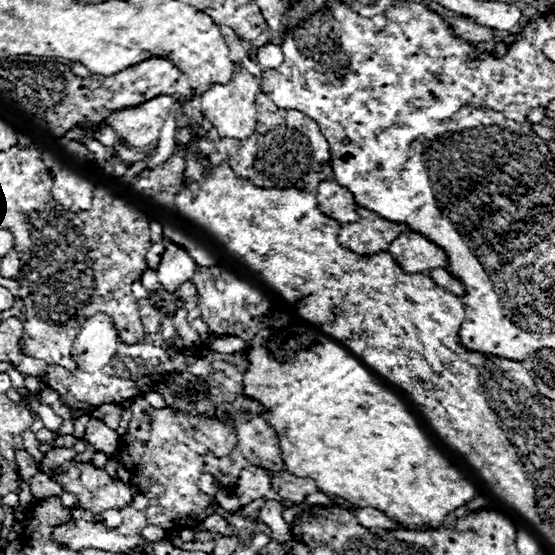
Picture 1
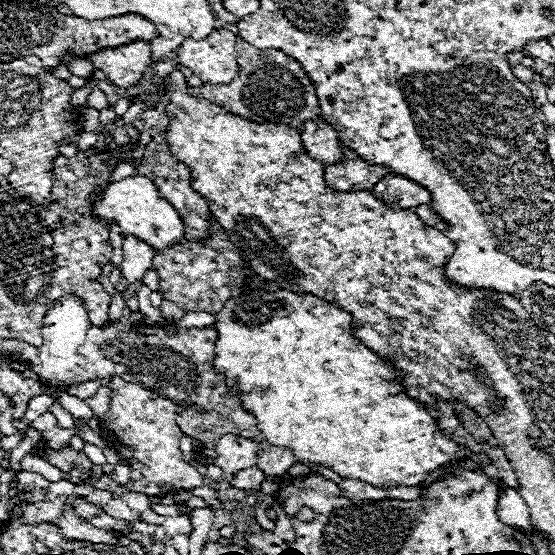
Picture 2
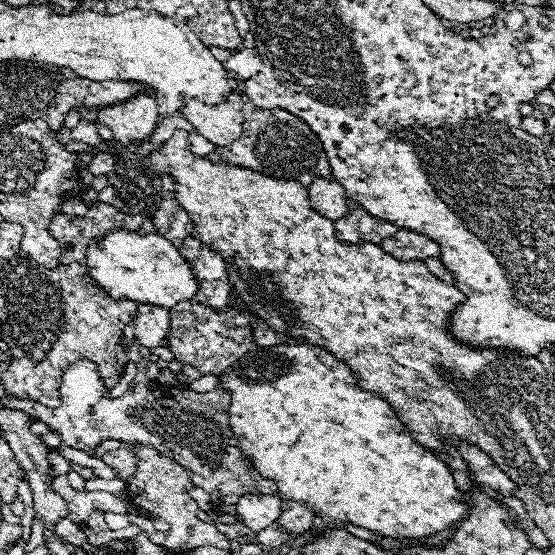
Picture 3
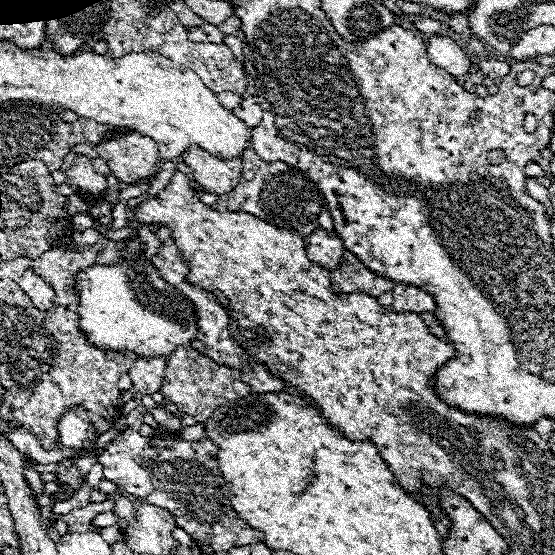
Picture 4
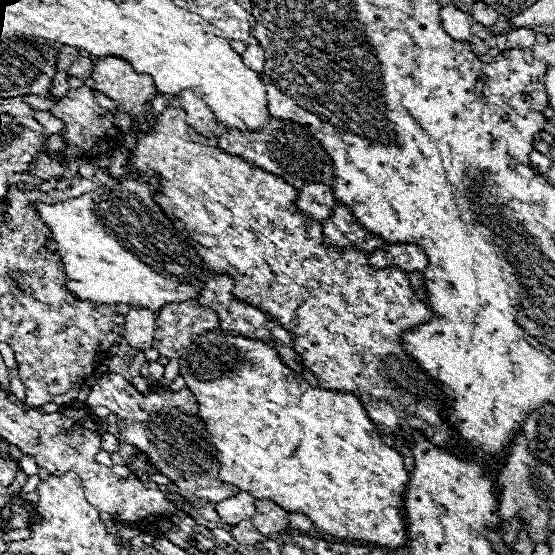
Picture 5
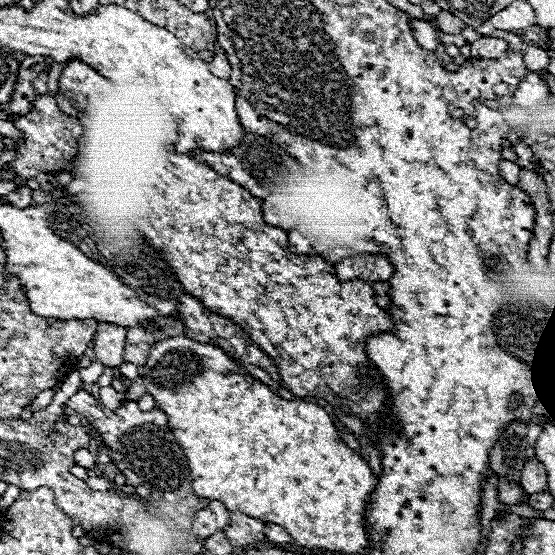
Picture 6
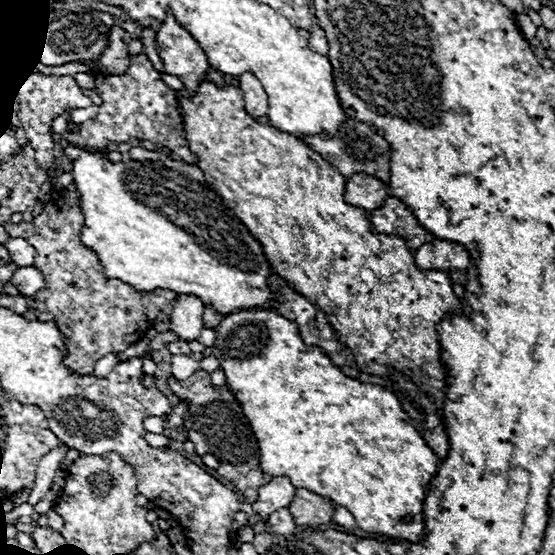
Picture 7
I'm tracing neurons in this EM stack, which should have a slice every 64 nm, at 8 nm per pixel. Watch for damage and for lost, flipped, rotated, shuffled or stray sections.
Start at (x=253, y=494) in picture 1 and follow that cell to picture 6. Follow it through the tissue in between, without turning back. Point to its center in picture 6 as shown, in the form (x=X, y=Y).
(x=213, y=518)

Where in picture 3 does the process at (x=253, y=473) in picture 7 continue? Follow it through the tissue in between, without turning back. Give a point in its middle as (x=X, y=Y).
(x=192, y=428)

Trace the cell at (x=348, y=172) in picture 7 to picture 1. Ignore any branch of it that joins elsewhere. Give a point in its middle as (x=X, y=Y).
(x=288, y=149)

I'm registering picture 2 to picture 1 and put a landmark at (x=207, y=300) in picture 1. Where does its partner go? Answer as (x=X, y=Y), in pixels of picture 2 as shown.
(x=170, y=281)

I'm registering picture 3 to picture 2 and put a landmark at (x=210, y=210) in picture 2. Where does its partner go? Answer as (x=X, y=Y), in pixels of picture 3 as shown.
(x=223, y=269)

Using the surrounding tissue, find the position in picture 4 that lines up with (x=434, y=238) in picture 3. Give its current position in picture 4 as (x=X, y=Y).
(x=432, y=292)

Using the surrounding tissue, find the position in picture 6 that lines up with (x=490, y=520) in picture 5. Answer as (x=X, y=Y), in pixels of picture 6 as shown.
(x=460, y=528)

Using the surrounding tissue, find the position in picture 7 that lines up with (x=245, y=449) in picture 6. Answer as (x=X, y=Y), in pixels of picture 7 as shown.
(x=314, y=426)

